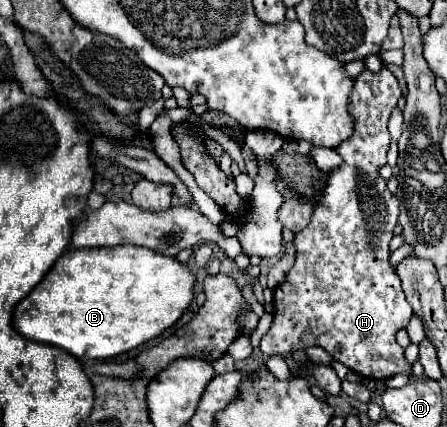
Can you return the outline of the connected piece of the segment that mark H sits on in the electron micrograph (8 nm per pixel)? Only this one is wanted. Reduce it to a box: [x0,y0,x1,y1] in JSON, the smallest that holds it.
[259,64,413,380]

